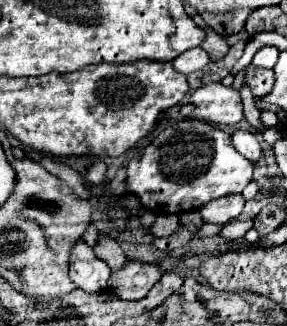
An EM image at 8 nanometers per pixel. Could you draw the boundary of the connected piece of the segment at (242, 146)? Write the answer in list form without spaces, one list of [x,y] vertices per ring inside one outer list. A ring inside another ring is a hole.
[[[236,130],[232,134],[232,144],[250,162],[258,162],[260,154],[262,154],[262,148],[260,148],[260,140],[258,140],[256,134],[252,134],[248,130]]]

